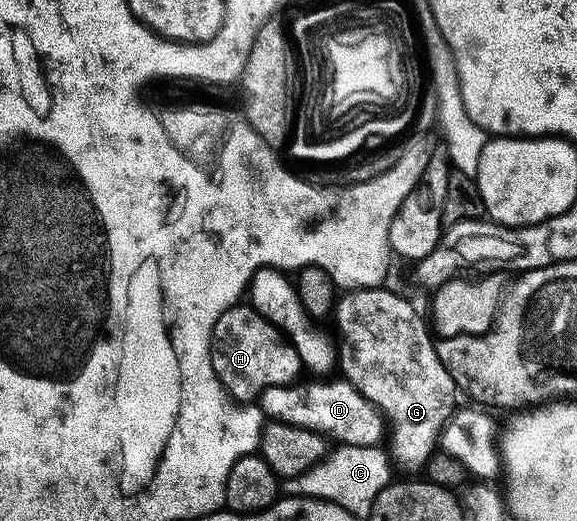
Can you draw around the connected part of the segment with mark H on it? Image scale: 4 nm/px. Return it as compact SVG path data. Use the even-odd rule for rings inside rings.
M250 303L235 304L213 326L211 361L219 381L235 398L255 398L269 386L293 384L300 379L299 355L290 339L268 322Z

